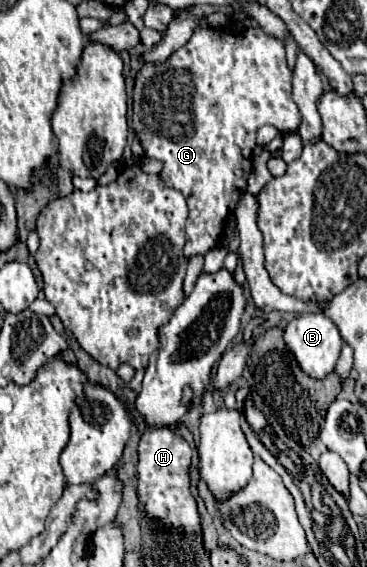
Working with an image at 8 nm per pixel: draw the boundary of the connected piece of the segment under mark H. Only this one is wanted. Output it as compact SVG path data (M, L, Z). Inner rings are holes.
M152 429L142 435L138 447L138 499L146 513L162 527L202 533L196 501L190 495L188 467L192 459L190 445L170 429Z

